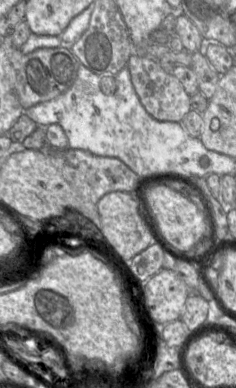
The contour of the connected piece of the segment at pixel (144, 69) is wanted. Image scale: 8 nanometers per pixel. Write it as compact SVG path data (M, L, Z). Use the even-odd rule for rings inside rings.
M135 52L129 57L127 67L141 104L154 119L181 122L183 117L191 110L191 96L173 74L163 70L159 60L150 59L140 52Z

